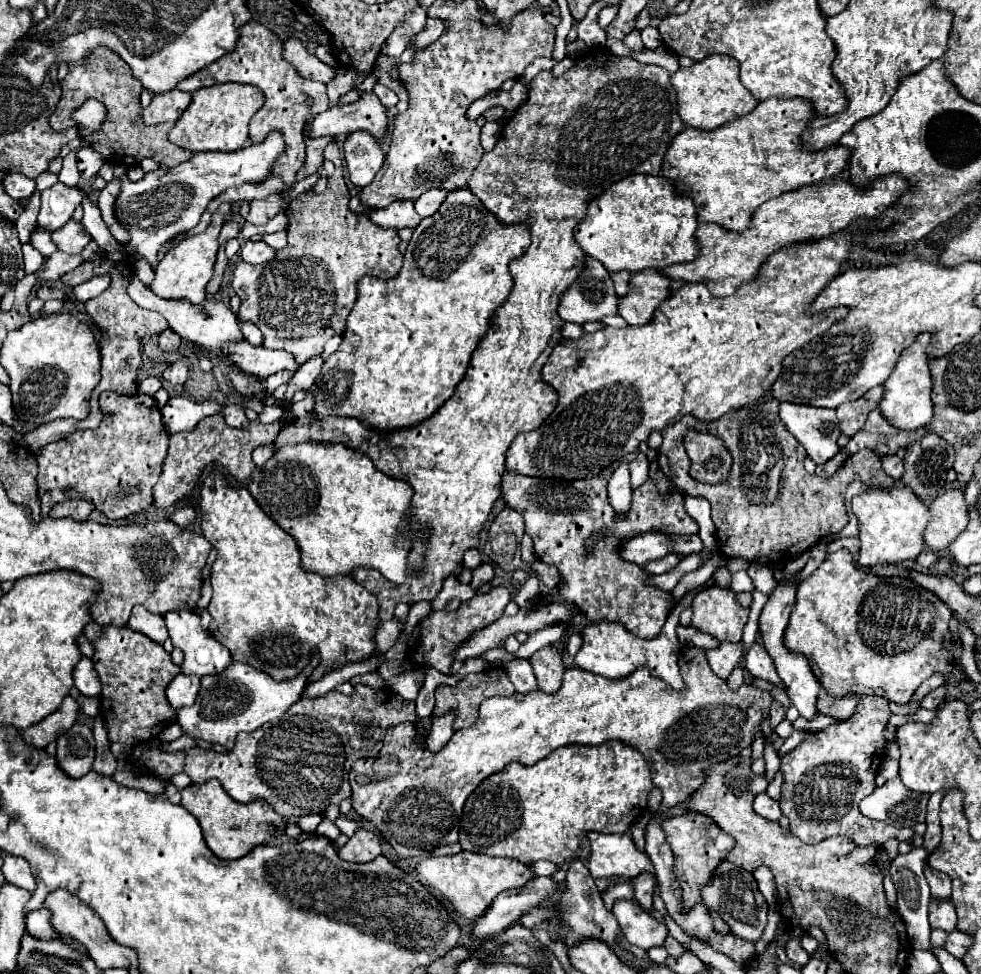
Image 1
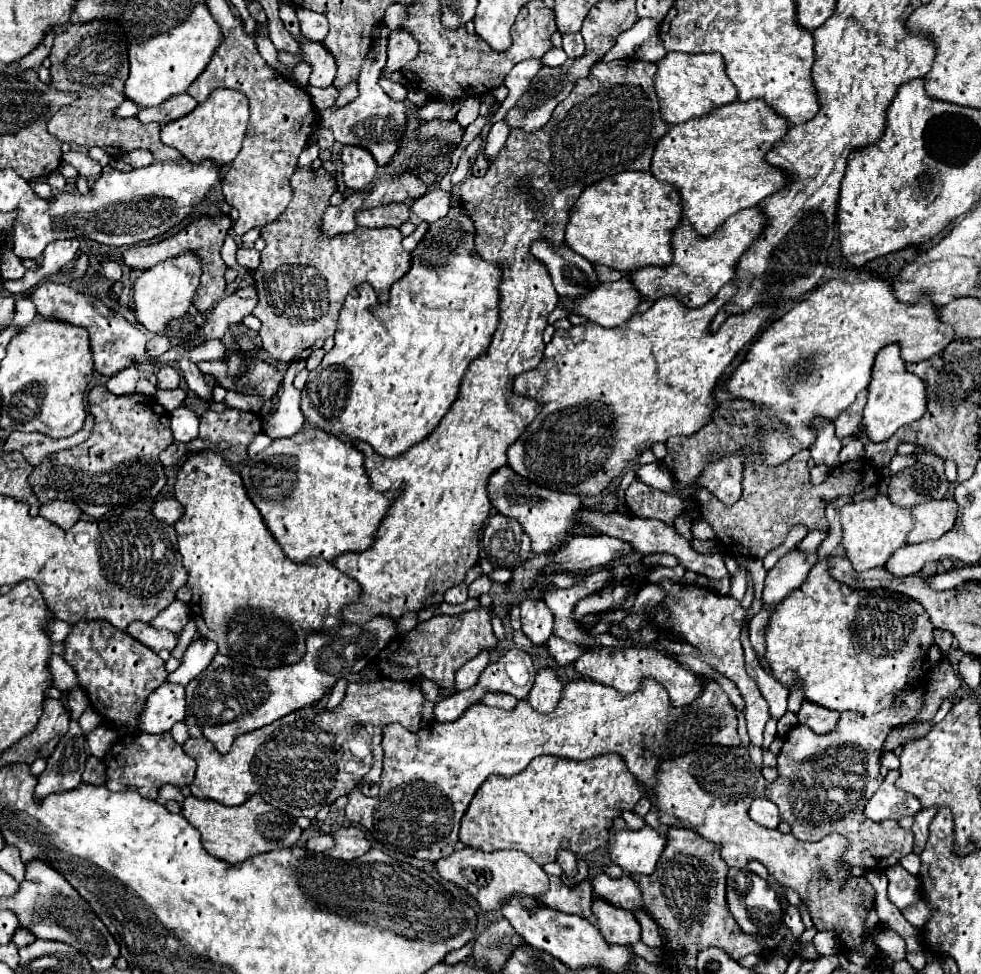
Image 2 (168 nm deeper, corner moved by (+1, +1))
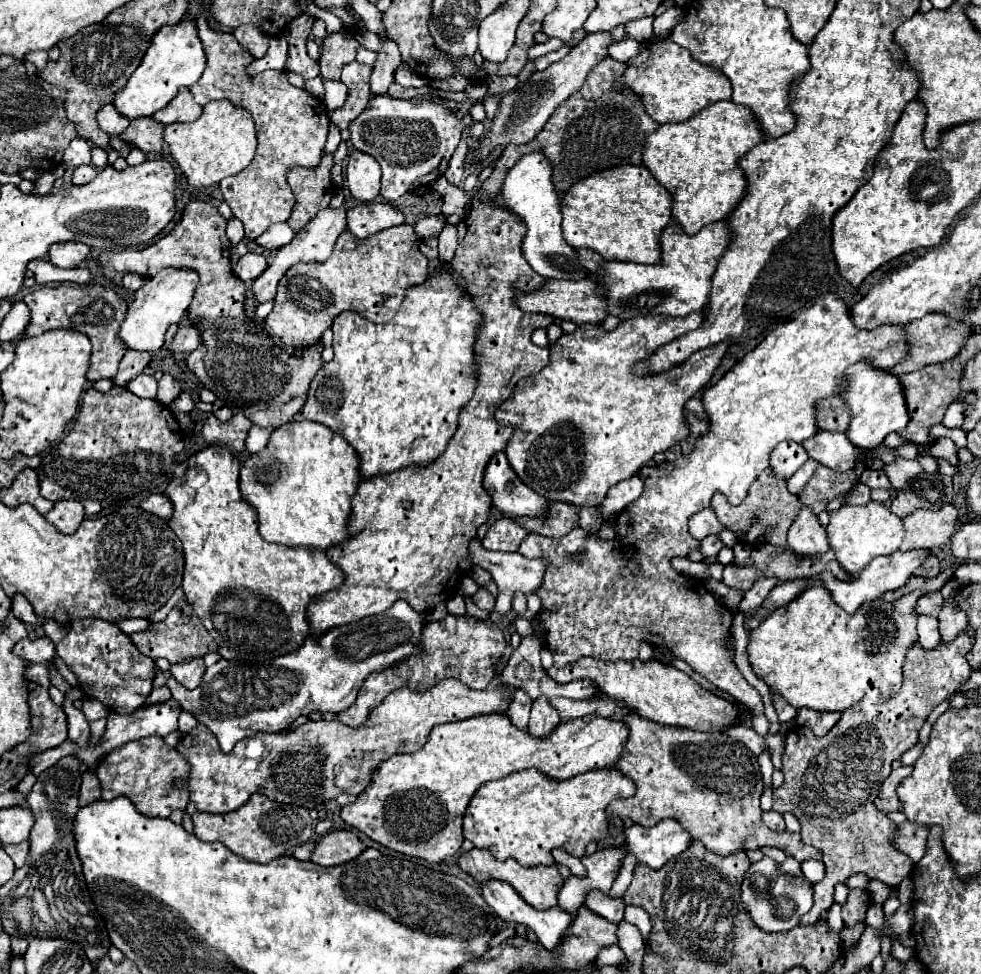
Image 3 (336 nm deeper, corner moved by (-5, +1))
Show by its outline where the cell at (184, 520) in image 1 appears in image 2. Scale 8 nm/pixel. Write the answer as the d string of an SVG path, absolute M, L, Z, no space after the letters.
M171 497L171 499L155 501L155 503L151 505L151 513L153 513L157 519L165 521L167 525L175 525L175 521L183 515L183 507L179 505L177 499Z

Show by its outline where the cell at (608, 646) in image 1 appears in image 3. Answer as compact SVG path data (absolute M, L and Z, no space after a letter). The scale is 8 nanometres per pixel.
M583 657L561 669L551 667L551 669L547 669L547 673L557 683L589 679L611 699L625 703L627 707L637 711L641 717L661 723L661 725L687 727L687 729L695 729L695 731L719 731L721 727L727 727L727 725L739 725L739 713L733 703L705 691L677 667L665 665L655 659L651 659L651 661L641 661L641 659L601 661L601 659L593 659L593 657Z

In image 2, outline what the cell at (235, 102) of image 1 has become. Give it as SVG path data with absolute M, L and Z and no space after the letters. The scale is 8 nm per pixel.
M215 89L211 97L197 105L187 117L171 121L161 129L161 141L183 153L189 163L211 159L217 165L229 165L241 151L245 129L249 123L249 103L241 91Z

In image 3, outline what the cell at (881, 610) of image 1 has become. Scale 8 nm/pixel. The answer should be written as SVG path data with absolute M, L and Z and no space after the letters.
M821 581L811 583L791 603L779 607L757 629L751 631L747 653L753 671L797 709L807 707L817 711L843 711L857 705L867 695L867 691L875 687L883 693L883 697L895 695L903 683L905 655L919 639L919 613L915 611L915 593L903 595L901 599L891 603L883 599L873 599L863 603L861 609L853 615L847 615L827 591L829 589Z

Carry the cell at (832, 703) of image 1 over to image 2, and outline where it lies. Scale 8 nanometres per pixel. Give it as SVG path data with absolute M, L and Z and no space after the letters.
M803 701L801 709L797 711L797 719L799 723L809 725L809 729L813 729L815 733L829 733L831 729L835 729L839 721L839 713L825 709L821 705L813 705L809 701Z

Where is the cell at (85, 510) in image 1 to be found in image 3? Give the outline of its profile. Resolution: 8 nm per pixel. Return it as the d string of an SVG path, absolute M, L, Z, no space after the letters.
M57 501L55 507L45 515L49 523L53 523L61 533L75 533L81 521L85 519L83 505L79 501Z

